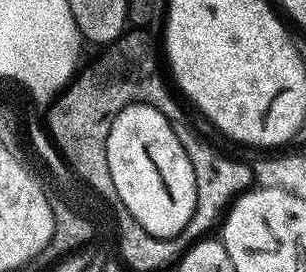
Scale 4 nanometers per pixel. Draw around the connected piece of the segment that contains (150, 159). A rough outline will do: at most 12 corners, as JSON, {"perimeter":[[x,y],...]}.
{"perimeter":[[147,103],[117,113],[107,165],[153,237],[189,225],[197,167]]}

